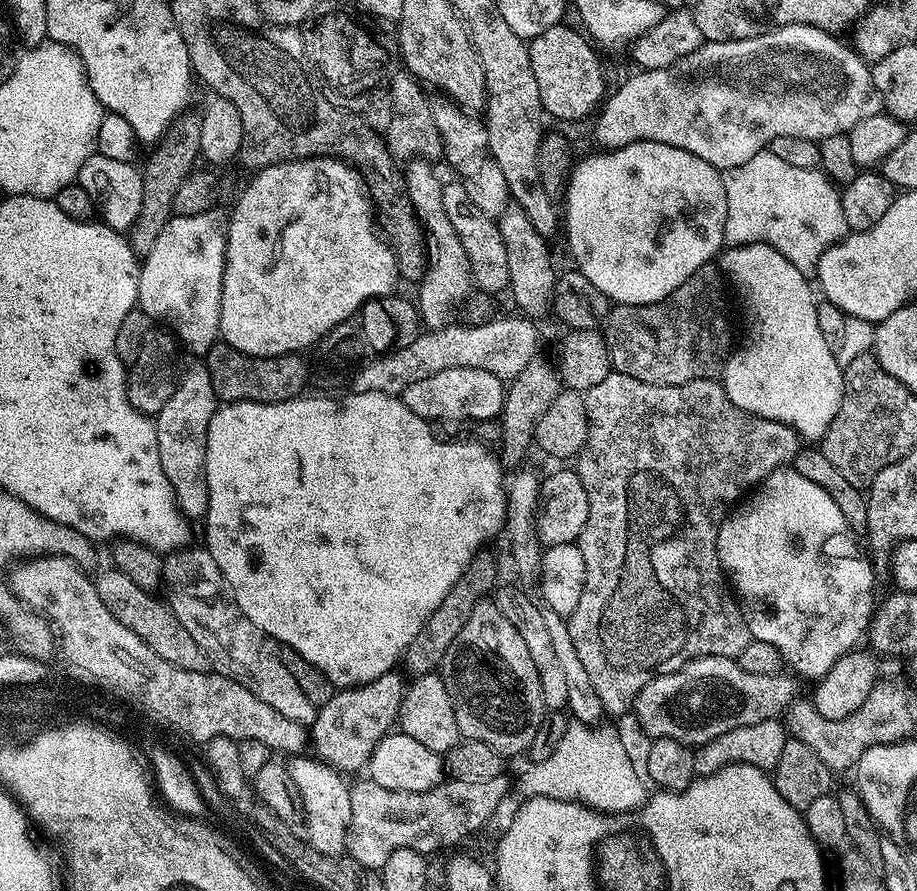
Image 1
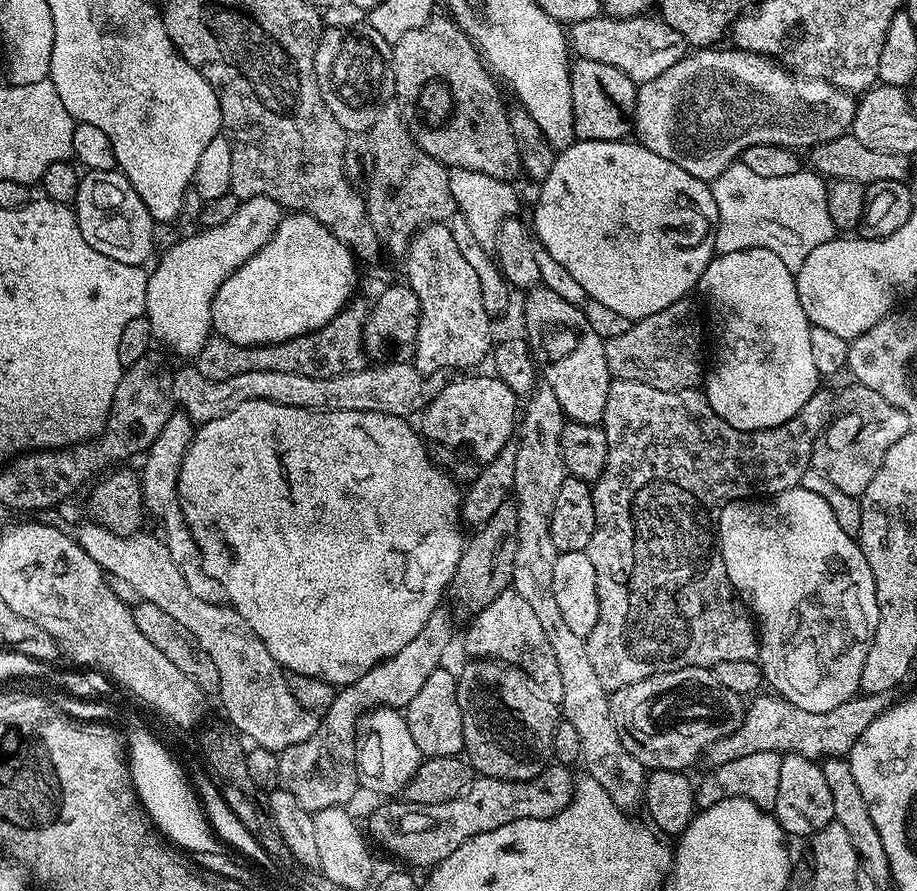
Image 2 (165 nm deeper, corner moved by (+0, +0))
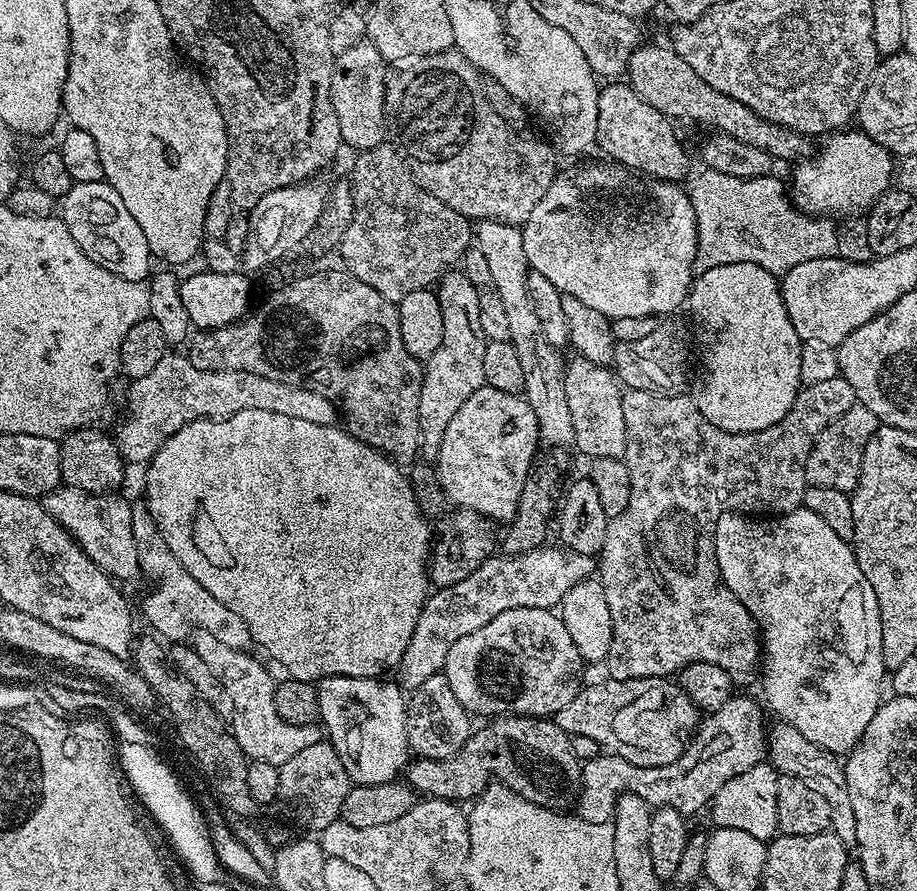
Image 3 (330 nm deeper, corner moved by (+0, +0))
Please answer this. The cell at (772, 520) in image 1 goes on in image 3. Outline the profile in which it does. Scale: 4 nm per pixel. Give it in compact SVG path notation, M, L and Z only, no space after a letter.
M806 507L795 508L793 512L777 515L777 520L751 520L748 516L740 516L739 511L726 512L716 523L716 561L720 567L720 576L726 586L746 606L746 610L756 619L762 633L762 684L764 680L764 696L768 699L767 707L783 723L794 726L802 738L814 742L814 746L824 748L833 754L847 754L856 747L862 738L866 726L870 726L870 718L879 710L882 703L880 687L886 684L886 669L882 658L882 622L878 598L874 598L874 586L866 582L866 574L862 574L862 566L858 566L856 555L852 552L849 541L838 538L814 510Z

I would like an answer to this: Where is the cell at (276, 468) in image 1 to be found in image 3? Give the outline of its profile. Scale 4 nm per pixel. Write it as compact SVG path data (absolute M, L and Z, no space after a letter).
M242 410L238 414L225 416L219 420L195 420L186 426L182 426L182 430L175 432L154 453L152 459L146 465L146 471L148 471L148 481L144 484L144 492L148 495L146 497L148 513L154 518L162 538L166 542L166 546L170 546L170 550L176 555L178 562L182 562L182 566L186 570L186 574L190 574L190 578L195 578L201 586L206 586L206 590L210 590L210 594L214 594L214 598L218 598L218 602L222 602L230 610L234 610L234 614L238 614L238 618L242 618L242 622L246 622L255 647L257 649L259 647L264 648L265 654L263 653L263 655L269 661L271 661L270 659L277 660L285 668L285 673L289 677L311 682L319 681L326 676L375 676L380 678L387 673L384 672L387 668L395 669L399 665L402 654L410 642L410 634L414 634L414 626L418 622L418 614L422 610L425 600L430 595L430 553L434 532L430 527L429 521L420 513L420 507L414 498L411 479L405 473L404 476L400 473L403 472L401 465L397 464L395 460L385 456L384 453L376 448L363 444L359 435L352 433L351 436L350 433L343 432L340 426L336 424L306 422L306 418L289 418L286 414L274 414L270 410Z

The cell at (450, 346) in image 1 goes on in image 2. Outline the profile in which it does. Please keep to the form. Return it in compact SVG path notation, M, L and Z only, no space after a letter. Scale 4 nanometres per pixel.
M384 362L381 368L366 366L357 372L343 372L330 378L306 378L306 374L286 374L282 370L250 370L250 374L238 374L235 378L225 380L207 380L198 374L195 366L177 367L174 372L174 390L172 396L176 400L179 411L191 418L197 425L210 422L238 406L242 402L274 402L282 406L295 408L314 408L317 410L358 410L359 412L385 412L391 416L412 418L427 405L434 395L434 387L427 375L420 372L412 362Z

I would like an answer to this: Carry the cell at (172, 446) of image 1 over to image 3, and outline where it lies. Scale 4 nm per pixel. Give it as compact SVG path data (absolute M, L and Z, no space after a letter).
M147 503L132 504L132 529L134 542L138 546L139 575L144 575L152 583L152 589L144 600L144 616L153 628L149 628L153 633L159 634L168 642L184 642L196 629L209 632L214 638L218 638L218 642L224 642L231 648L248 650L253 647L254 641L246 622L242 622L242 618L238 618L234 610L218 602L218 598L214 598L214 594L210 594L206 586L201 586L195 578L186 574L182 562L178 562L170 546L166 546L154 518L148 513Z

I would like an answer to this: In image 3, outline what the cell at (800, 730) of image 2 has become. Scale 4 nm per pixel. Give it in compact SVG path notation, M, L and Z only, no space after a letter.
M732 695L722 707L701 719L682 755L666 766L639 768L611 754L601 754L593 760L583 761L578 785L579 819L609 823L616 809L616 799L624 792L638 794L638 798L645 800L653 809L678 810L685 818L692 818L695 812L703 808L705 811L711 805L712 797L722 790L726 782L730 782L730 778L734 778L734 774L742 774L742 770L750 770L750 766L765 759L765 709L761 708L748 696Z

